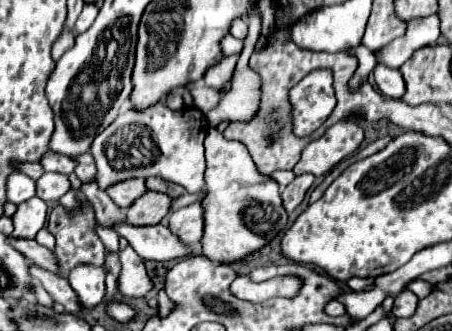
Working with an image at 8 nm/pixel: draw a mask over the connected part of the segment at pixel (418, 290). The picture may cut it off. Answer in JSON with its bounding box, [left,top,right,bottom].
[407,279,433,299]

